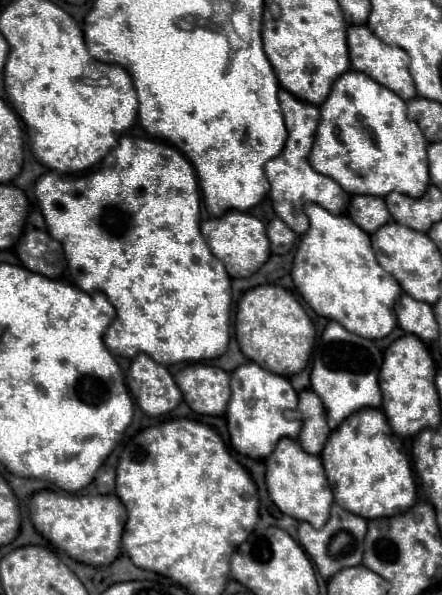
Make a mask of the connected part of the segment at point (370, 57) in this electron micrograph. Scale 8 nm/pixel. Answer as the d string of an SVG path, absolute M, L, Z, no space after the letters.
M352 25L352 27L348 27L348 49L350 49L350 63L352 63L352 69L354 71L366 73L374 81L378 81L384 87L392 89L404 101L410 101L410 99L416 97L416 87L414 87L412 75L408 71L410 59L408 59L408 53L404 49L384 43L366 25L358 25L358 27Z

